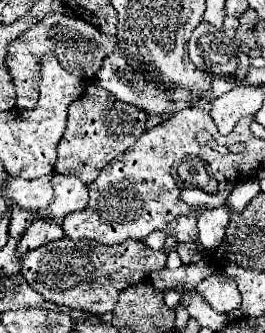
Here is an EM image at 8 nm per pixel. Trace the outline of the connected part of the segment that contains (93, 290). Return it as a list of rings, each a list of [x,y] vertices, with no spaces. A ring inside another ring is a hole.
[[[65,237],[53,241],[53,245],[43,245],[21,259],[21,275],[47,301],[69,305],[71,309],[89,309],[89,313],[95,315],[111,313],[117,303],[117,295],[123,289],[145,281],[149,273],[161,267],[163,253],[147,249],[141,241],[125,241],[117,247],[109,247],[97,245],[97,241],[69,241]]]

